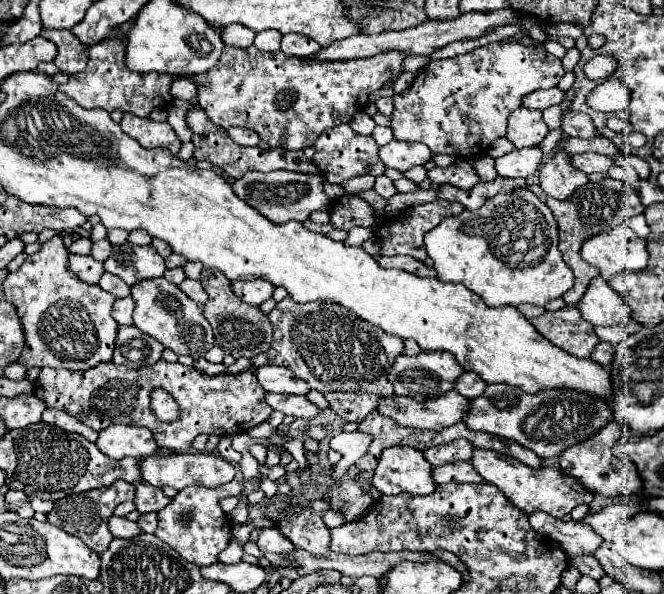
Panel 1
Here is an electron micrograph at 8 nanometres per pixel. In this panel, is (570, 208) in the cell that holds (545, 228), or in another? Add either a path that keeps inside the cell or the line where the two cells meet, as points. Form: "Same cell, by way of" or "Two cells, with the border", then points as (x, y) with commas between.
Two cells, with the border (545, 202), (557, 222), (559, 234), (558, 248), (562, 253), (564, 262), (566, 262), (567, 267), (570, 267), (574, 275)

